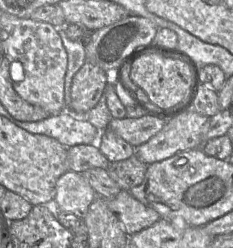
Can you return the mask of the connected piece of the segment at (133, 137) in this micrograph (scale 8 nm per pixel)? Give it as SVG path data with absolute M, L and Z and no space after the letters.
M145 114L139 118L111 118L108 129L136 148L150 140L164 125L164 120Z

